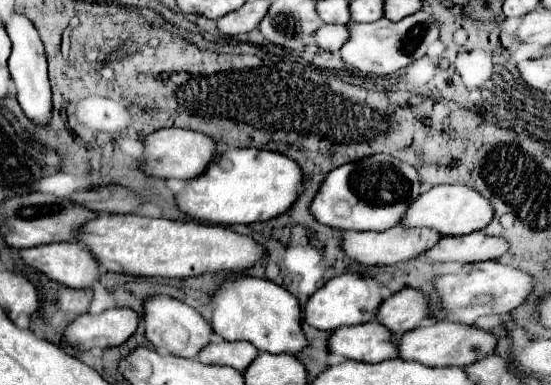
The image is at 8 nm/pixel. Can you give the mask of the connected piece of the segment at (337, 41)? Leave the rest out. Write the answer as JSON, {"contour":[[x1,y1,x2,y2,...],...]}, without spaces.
{"contour":[[322,25,314,35,316,45,324,51,340,51,344,39,348,39,348,31,344,25]]}

